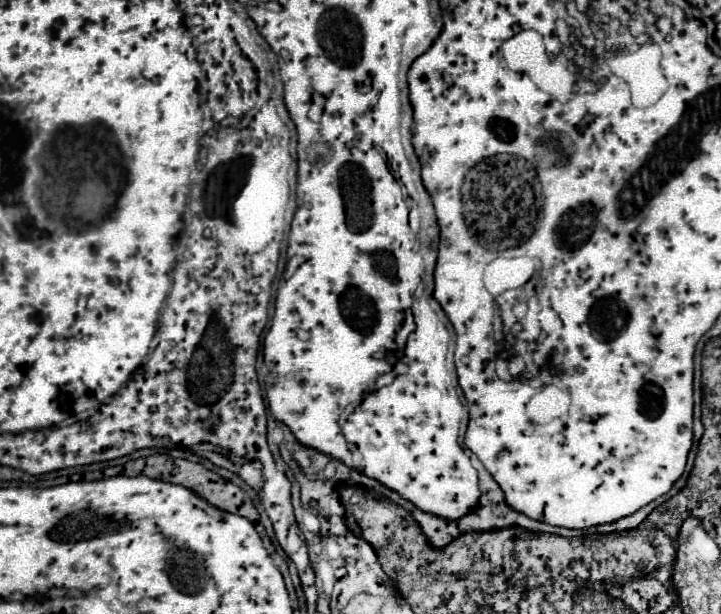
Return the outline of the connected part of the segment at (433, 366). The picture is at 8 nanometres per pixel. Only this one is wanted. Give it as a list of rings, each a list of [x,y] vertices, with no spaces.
[[[449,321],[445,353],[431,353],[429,369],[409,369],[391,385],[369,393],[353,413],[353,429],[345,429],[345,437],[361,441],[367,477],[397,491],[421,511],[443,519],[469,513],[481,495],[477,467],[471,461],[476,455],[463,445],[469,411],[458,387],[455,347],[456,335]]]

